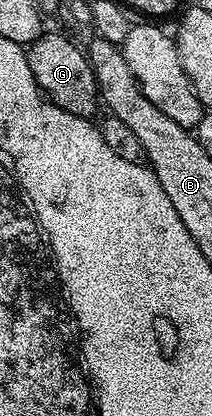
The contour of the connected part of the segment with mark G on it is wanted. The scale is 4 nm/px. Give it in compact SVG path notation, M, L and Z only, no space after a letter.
M43 31L26 48L28 67L32 70L32 78L36 78L38 88L60 110L77 116L93 117L94 111L100 108L98 83L89 58L81 47L77 48L66 36L58 32Z

